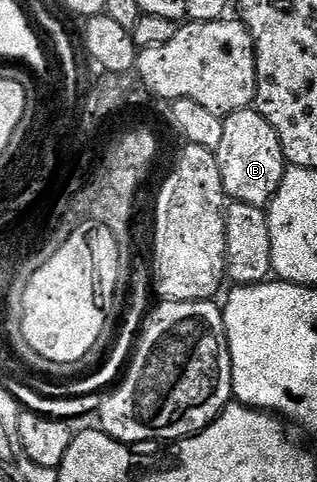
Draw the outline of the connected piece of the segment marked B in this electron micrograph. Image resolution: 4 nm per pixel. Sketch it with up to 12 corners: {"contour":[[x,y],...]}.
{"contour":[[257,109],[222,119],[227,199],[269,207],[288,163]]}

